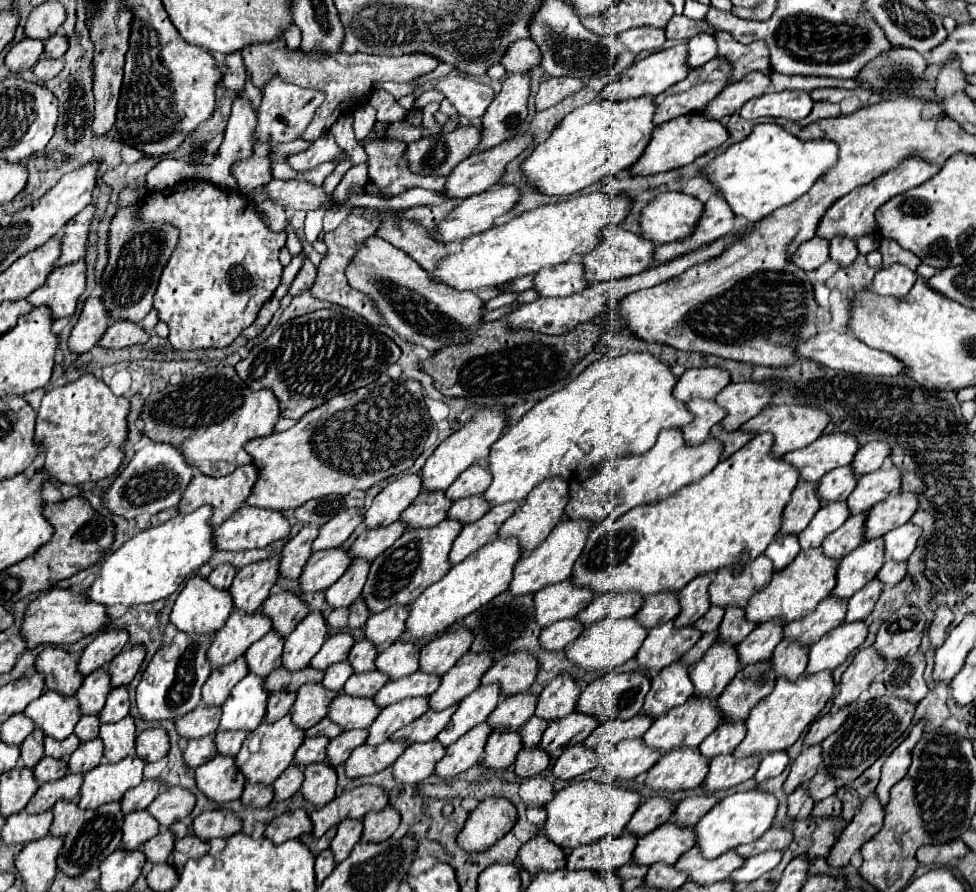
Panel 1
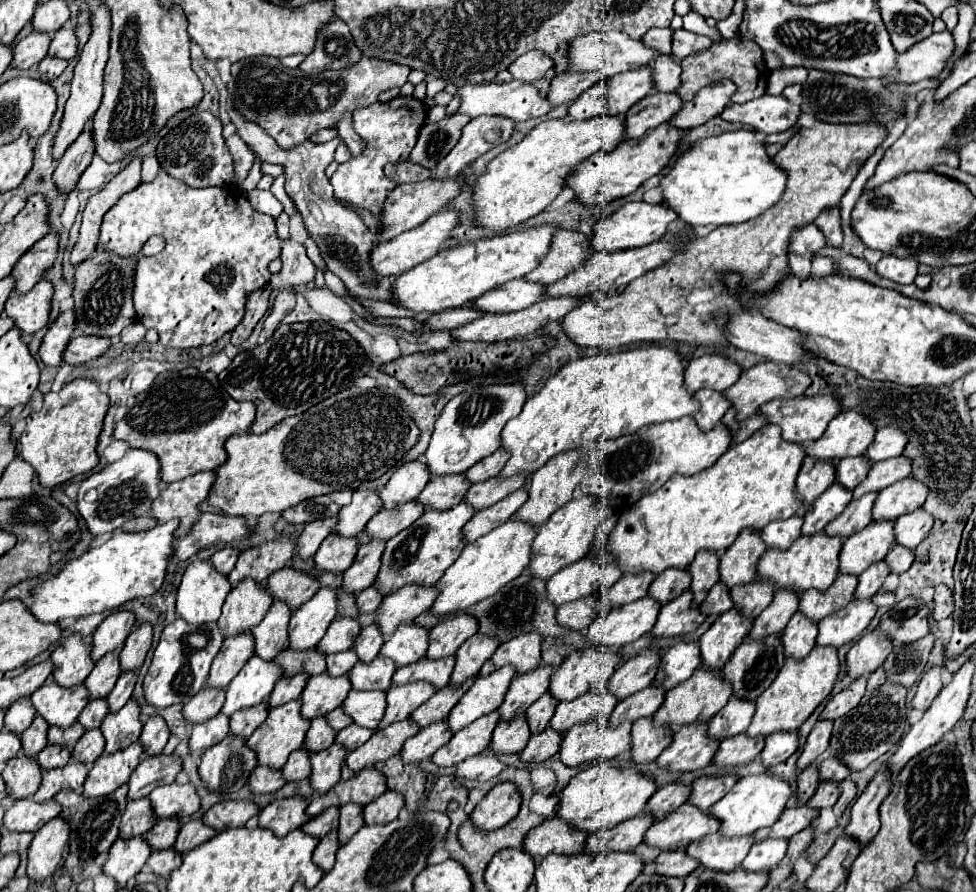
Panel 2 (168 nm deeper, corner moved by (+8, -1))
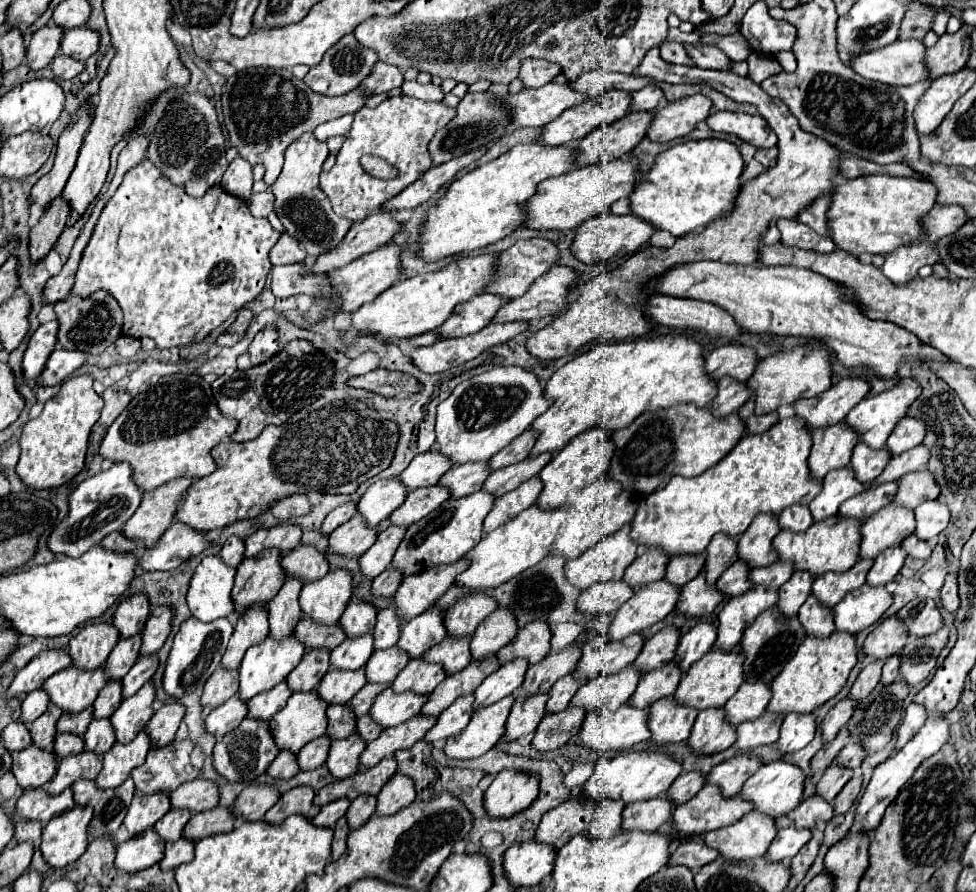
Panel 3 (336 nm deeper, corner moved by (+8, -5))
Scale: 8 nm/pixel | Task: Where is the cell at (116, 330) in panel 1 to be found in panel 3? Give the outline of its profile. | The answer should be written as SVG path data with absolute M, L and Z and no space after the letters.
M55 348L47 360L43 374L37 378L37 384L55 386L63 382L67 376L71 376L83 362L85 362L85 352Z

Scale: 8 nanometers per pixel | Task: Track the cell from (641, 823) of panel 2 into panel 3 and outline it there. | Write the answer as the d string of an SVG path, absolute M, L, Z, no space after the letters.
M653 798L653 802L641 802L641 806L627 806L621 830L657 830L671 818L671 810L669 798Z

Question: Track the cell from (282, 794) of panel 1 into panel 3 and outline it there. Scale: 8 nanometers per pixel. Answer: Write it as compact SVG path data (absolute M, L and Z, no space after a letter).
M321 736L309 744L305 744L299 754L297 754L297 764L299 764L299 770L303 772L309 772L309 770L315 770L319 768L325 758L327 758L327 752L329 752L329 738L327 736Z

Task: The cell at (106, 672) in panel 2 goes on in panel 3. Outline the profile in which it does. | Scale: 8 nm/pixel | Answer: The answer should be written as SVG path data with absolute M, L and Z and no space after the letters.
M141 634L117 642L117 646L113 648L113 652L109 654L103 666L107 680L123 680L123 676L129 672L133 662L139 658L139 646L141 646Z

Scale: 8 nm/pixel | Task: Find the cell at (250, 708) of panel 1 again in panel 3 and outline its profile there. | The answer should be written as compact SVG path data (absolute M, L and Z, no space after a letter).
M267 636L261 644L251 646L239 666L239 698L241 698L241 702L249 702L253 696L267 692L273 686L281 684L287 678L287 674L301 662L303 654L305 654L305 648L301 644L297 644L293 636L285 642L273 642Z

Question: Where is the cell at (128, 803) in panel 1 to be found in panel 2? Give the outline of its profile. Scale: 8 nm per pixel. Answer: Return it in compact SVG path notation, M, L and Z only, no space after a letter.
M159 754L145 758L129 778L129 800L145 798L153 792L153 788L175 782L181 772L183 762L175 754Z

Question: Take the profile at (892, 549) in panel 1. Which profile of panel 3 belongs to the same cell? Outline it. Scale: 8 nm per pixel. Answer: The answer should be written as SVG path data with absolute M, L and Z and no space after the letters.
M935 500L923 502L915 508L915 534L921 540L935 538L941 530L945 530L949 522L949 510L943 504L937 504Z

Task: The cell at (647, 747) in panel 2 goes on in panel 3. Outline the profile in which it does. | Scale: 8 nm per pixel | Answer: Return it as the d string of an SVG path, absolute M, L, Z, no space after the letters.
M671 698L659 700L649 708L649 730L653 744L683 742L691 734L691 726L697 718L697 710L673 706Z

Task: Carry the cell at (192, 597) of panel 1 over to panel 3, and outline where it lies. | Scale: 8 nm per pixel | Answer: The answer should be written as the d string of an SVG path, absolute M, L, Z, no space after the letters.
M205 556L187 590L187 606L191 616L201 622L213 622L229 616L233 612L233 604L229 602L233 576L235 570L225 566L219 556Z

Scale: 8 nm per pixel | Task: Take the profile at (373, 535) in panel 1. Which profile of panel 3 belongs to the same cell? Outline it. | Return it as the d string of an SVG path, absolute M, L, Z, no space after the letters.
M429 486L429 488L417 488L407 492L405 502L389 516L393 526L409 528L411 524L419 522L427 514L431 514L435 508L439 508L449 498L449 492L441 486Z

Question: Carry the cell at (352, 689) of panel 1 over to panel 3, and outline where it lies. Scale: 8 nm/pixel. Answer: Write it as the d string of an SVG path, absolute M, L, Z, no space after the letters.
M397 646L387 648L387 650L377 650L371 654L371 658L365 664L367 682L389 684L407 666L407 662L409 658Z

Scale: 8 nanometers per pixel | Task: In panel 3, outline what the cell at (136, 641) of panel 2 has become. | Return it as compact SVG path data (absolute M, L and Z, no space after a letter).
M159 606L159 608L153 608L151 614L149 614L149 620L141 632L141 650L139 650L139 656L149 656L149 654L155 654L163 642L167 640L171 632L171 626L169 626L169 608L167 606Z

